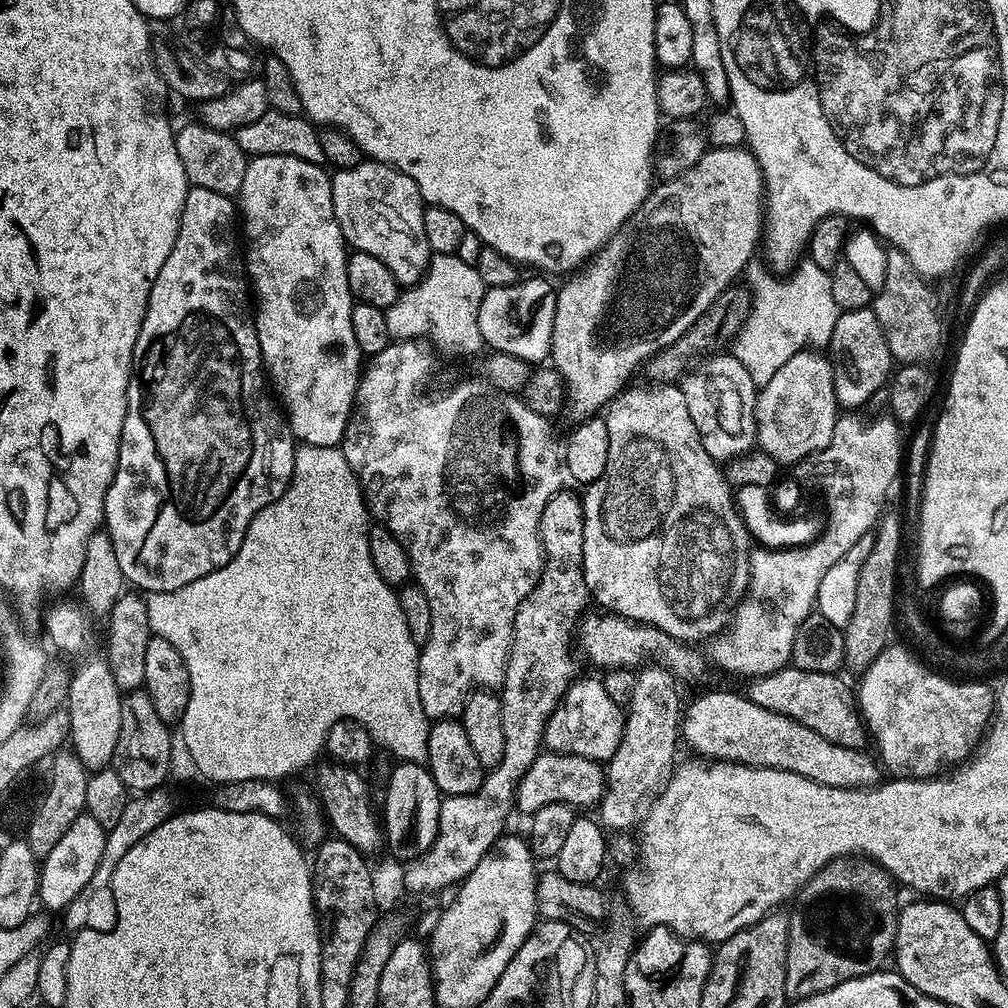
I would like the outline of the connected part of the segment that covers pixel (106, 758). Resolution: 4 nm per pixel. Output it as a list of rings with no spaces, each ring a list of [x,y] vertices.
[[[107,659],[84,660],[80,665],[72,668],[66,711],[71,751],[76,753],[78,759],[89,770],[109,767],[114,758],[114,750],[118,746],[118,730],[122,726],[122,693],[120,687],[114,682],[114,674],[110,674]]]

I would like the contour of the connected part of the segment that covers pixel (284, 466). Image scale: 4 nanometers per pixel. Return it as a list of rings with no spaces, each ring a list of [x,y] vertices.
[[[189,187],[182,210],[178,238],[174,242],[174,250],[170,250],[170,258],[166,258],[162,270],[158,270],[158,278],[154,278],[154,286],[150,290],[150,298],[146,306],[146,318],[140,327],[138,342],[134,342],[132,373],[128,383],[128,405],[126,406],[126,418],[122,422],[120,457],[116,463],[116,473],[110,482],[110,490],[104,499],[103,527],[114,542],[114,554],[118,554],[118,566],[122,566],[125,581],[141,593],[178,590],[226,566],[226,562],[230,562],[234,554],[238,554],[238,546],[242,546],[242,538],[254,514],[270,506],[270,502],[282,498],[282,494],[288,489],[288,483],[292,480],[298,444],[293,437],[292,428],[288,425],[285,413],[278,407],[275,399],[272,401],[268,397],[268,392],[264,389],[266,369],[264,360],[260,357],[258,334],[253,316],[250,284],[246,279],[246,264],[242,259],[242,244],[238,239],[237,205],[227,196],[214,194],[214,190]]]

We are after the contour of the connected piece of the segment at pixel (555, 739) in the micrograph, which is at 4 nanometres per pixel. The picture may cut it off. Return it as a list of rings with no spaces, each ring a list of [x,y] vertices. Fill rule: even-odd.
[[[577,679],[560,699],[554,714],[550,714],[544,731],[543,747],[550,752],[560,752],[563,756],[606,762],[614,750],[618,750],[618,742],[622,742],[625,719],[625,709],[616,704],[610,694],[606,694],[603,679]]]

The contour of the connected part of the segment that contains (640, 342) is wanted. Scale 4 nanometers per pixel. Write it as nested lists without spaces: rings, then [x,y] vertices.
[[[709,147],[708,151],[702,154],[702,158],[698,158],[698,162],[694,162],[694,166],[690,166],[690,170],[678,174],[673,180],[664,180],[657,183],[652,191],[648,193],[648,199],[644,200],[642,206],[638,206],[635,214],[630,216],[620,230],[615,232],[600,247],[599,252],[592,257],[587,267],[579,274],[569,275],[563,281],[565,284],[561,288],[558,288],[556,292],[556,313],[554,314],[554,334],[552,335],[550,364],[551,367],[557,368],[564,379],[567,415],[572,415],[574,418],[573,421],[579,422],[589,417],[595,417],[601,410],[607,409],[614,397],[625,391],[626,385],[624,383],[639,368],[641,371],[655,352],[662,351],[663,348],[670,346],[678,338],[682,338],[682,334],[686,334],[686,330],[690,330],[690,326],[694,326],[694,322],[698,322],[698,318],[702,318],[704,311],[729,286],[737,283],[736,275],[751,262],[752,255],[756,252],[756,247],[758,249],[761,247],[762,229],[765,227],[765,224],[766,209],[764,207],[764,179],[762,178],[762,170],[758,166],[756,157],[748,151],[747,147]]]

